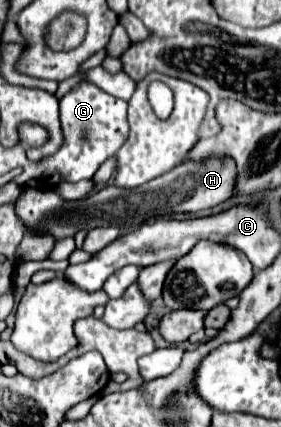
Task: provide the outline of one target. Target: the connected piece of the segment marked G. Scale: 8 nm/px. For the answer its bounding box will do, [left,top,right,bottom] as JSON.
[17,80,129,190]

